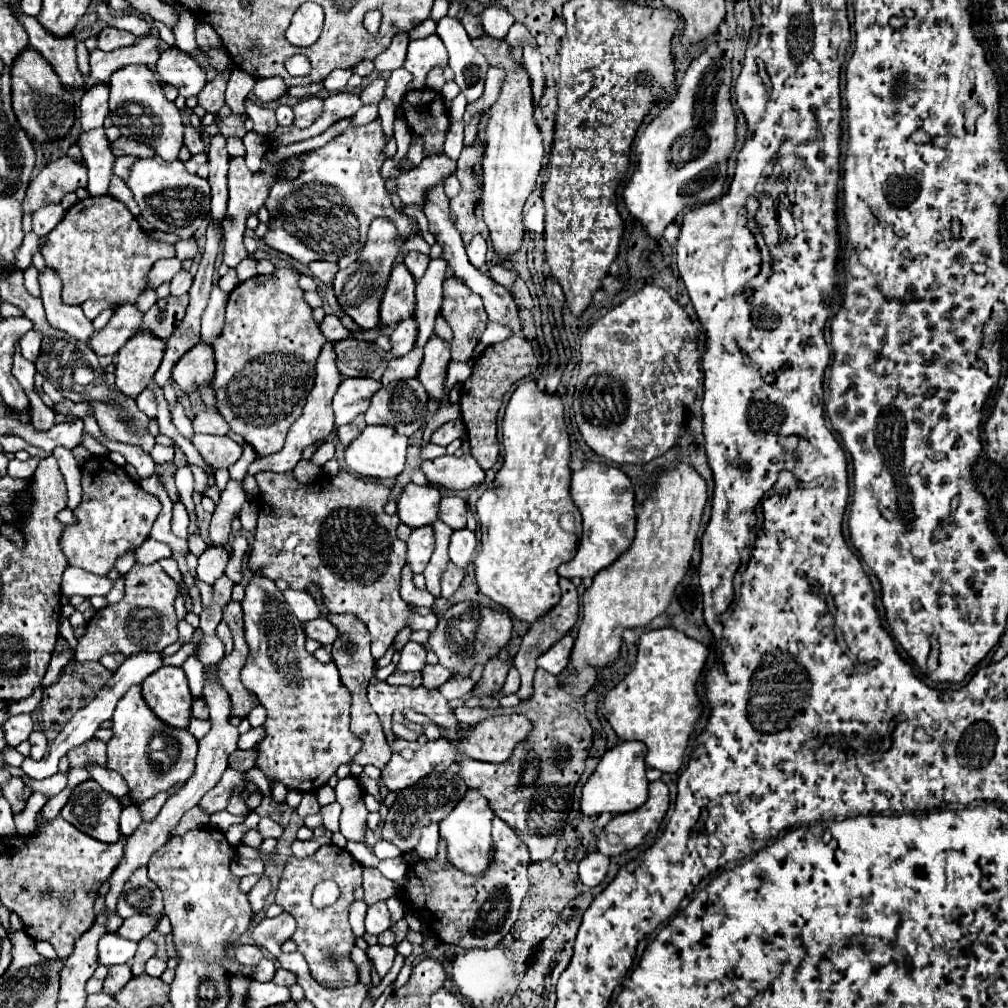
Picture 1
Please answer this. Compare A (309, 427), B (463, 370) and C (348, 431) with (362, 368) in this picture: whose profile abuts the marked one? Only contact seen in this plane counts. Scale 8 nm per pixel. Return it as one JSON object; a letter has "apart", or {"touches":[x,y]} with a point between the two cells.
{"A":{"touches":[335,361]},"B":"apart","C":"apart"}

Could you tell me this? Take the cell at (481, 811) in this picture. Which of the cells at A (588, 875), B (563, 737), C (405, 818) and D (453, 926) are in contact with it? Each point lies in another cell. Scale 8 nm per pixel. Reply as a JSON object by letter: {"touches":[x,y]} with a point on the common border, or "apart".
{"A":"apart","B":{"touches":[485,798]},"C":{"touches":[455,805]},"D":{"touches":[462,870]}}

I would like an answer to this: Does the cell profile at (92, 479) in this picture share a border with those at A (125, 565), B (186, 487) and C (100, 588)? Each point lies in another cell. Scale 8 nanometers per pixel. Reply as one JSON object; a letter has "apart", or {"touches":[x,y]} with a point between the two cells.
{"A":{"touches":[122,554]},"B":"apart","C":{"touches":[88,570]}}

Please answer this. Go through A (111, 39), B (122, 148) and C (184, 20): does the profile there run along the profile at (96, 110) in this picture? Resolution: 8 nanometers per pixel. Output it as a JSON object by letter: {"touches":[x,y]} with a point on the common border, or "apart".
{"A":"apart","B":"apart","C":"apart"}

